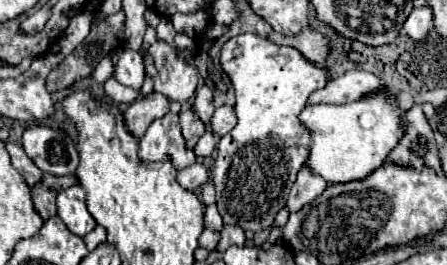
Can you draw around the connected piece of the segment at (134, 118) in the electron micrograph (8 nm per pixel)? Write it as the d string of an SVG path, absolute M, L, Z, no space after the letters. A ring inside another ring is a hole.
M153 91L149 97L135 99L127 111L125 111L125 125L127 129L139 137L147 131L151 121L163 117L169 111L169 99L163 97L163 93Z

